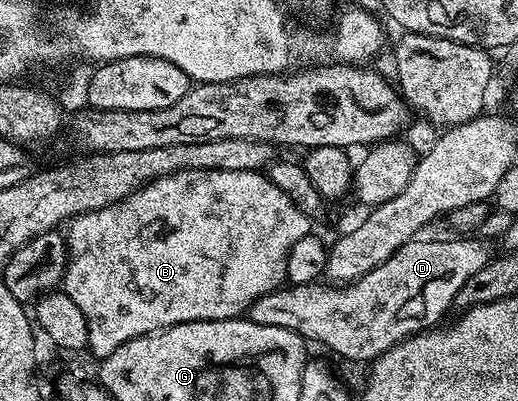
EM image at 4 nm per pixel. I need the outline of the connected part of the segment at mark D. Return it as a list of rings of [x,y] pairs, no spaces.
[[[421,236],[403,244],[403,248],[383,260],[383,264],[371,268],[371,272],[351,283],[328,284],[329,286],[321,286],[317,282],[308,282],[306,286],[289,284],[267,292],[251,303],[247,317],[255,324],[294,330],[310,343],[318,342],[319,345],[334,350],[339,356],[338,359],[362,364],[372,363],[383,352],[400,344],[404,338],[436,327],[444,319],[441,317],[451,310],[459,288],[463,288],[463,284],[467,284],[467,280],[475,276],[479,268],[487,265],[495,254],[495,250],[487,243],[480,242],[477,236],[453,236],[450,242],[432,242],[425,237]]]

